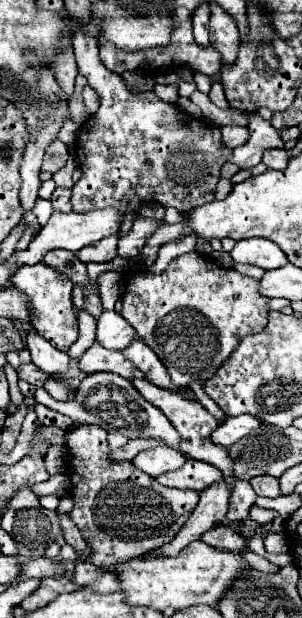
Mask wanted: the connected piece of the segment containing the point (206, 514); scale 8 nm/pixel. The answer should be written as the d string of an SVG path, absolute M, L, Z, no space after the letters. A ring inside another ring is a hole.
M219 480L213 486L207 486L207 490L201 492L201 500L199 500L197 508L189 516L187 524L179 530L177 538L173 538L173 542L161 546L157 552L175 556L183 548L187 548L193 540L201 540L201 536L207 530L211 530L217 522L223 522L228 511L229 496L231 496L229 492L231 492L231 488L225 480Z

